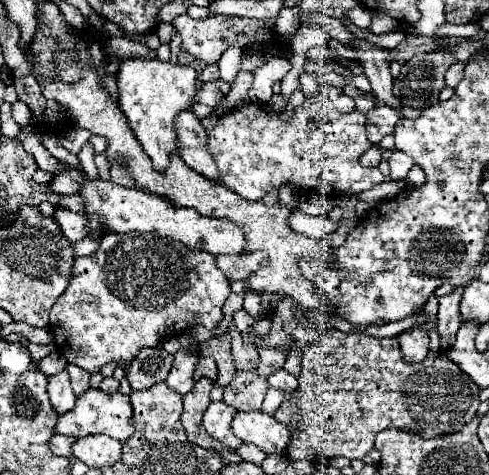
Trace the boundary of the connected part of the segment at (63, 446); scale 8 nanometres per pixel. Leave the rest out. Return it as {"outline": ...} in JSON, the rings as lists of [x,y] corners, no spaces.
{"outline":[[[54,435],[50,441],[50,449],[60,455],[60,457],[72,457],[72,445],[74,445],[76,437],[68,437],[68,435]]]}

